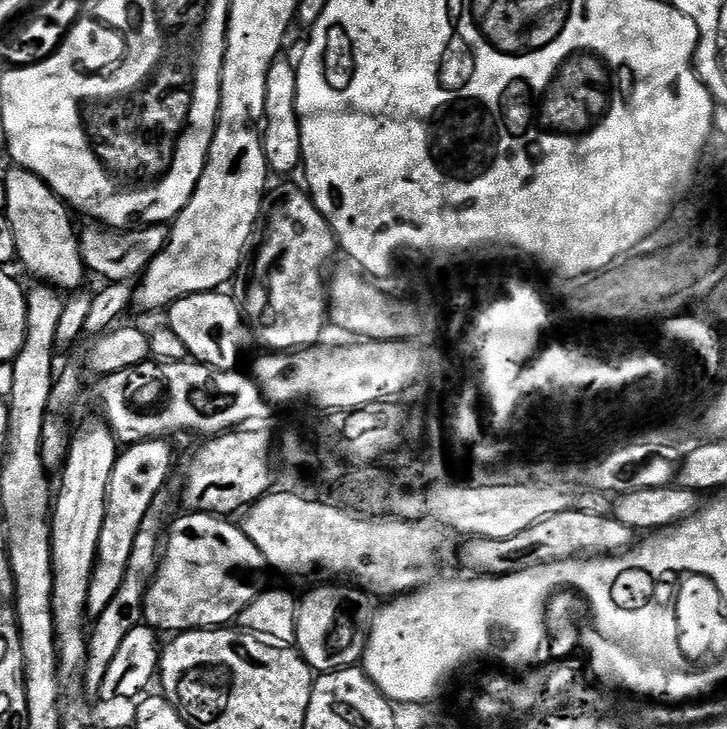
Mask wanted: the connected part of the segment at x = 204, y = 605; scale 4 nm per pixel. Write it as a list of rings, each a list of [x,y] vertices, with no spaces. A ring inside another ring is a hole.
[[[188,512],[183,515],[180,517],[177,515],[168,525],[166,539],[162,545],[160,567],[156,569],[156,576],[153,578],[151,586],[148,587],[148,593],[144,599],[143,623],[150,628],[155,628],[157,633],[160,634],[165,634],[164,632],[168,632],[167,634],[193,632],[196,628],[223,628],[239,621],[242,610],[246,610],[246,606],[250,606],[250,602],[254,602],[254,598],[260,595],[265,587],[264,572],[267,573],[269,571],[269,566],[262,554],[262,550],[258,550],[258,546],[254,546],[254,542],[250,542],[250,538],[246,538],[244,529],[239,523],[231,524],[233,522],[231,519],[213,516],[211,512]]]

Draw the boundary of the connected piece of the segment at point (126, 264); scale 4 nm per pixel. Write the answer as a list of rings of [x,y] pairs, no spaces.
[[[95,222],[81,227],[78,235],[80,238],[80,257],[85,269],[96,276],[101,276],[101,281],[113,284],[127,284],[144,275],[145,270],[162,254],[168,244],[172,233],[168,224],[146,224],[138,228],[117,230],[106,228]]]

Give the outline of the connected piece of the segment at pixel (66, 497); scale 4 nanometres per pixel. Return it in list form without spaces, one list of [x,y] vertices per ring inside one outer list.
[[[99,422],[100,424],[92,424],[89,428],[84,428],[80,433],[71,437],[68,445],[68,459],[62,465],[60,476],[60,492],[58,488],[58,495],[54,500],[54,507],[50,512],[50,523],[52,526],[52,577],[54,578],[54,586],[52,587],[52,613],[54,614],[54,622],[56,623],[56,646],[60,650],[60,679],[61,681],[68,682],[68,680],[79,681],[82,676],[84,665],[87,663],[88,656],[88,641],[86,639],[86,624],[84,628],[84,620],[86,621],[86,613],[88,611],[88,595],[90,594],[90,582],[92,572],[96,566],[96,551],[98,550],[99,534],[102,533],[103,518],[106,514],[107,506],[107,492],[110,486],[111,472],[114,470],[116,458],[118,455],[118,441],[112,434],[111,428],[107,423]]]

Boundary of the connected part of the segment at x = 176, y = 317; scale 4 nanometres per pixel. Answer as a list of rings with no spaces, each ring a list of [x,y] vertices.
[[[223,291],[199,292],[181,300],[175,300],[167,309],[169,327],[182,338],[189,357],[197,364],[207,364],[217,370],[232,370],[237,367],[240,355],[254,344],[254,336],[248,333],[244,313],[239,303],[223,296]]]

